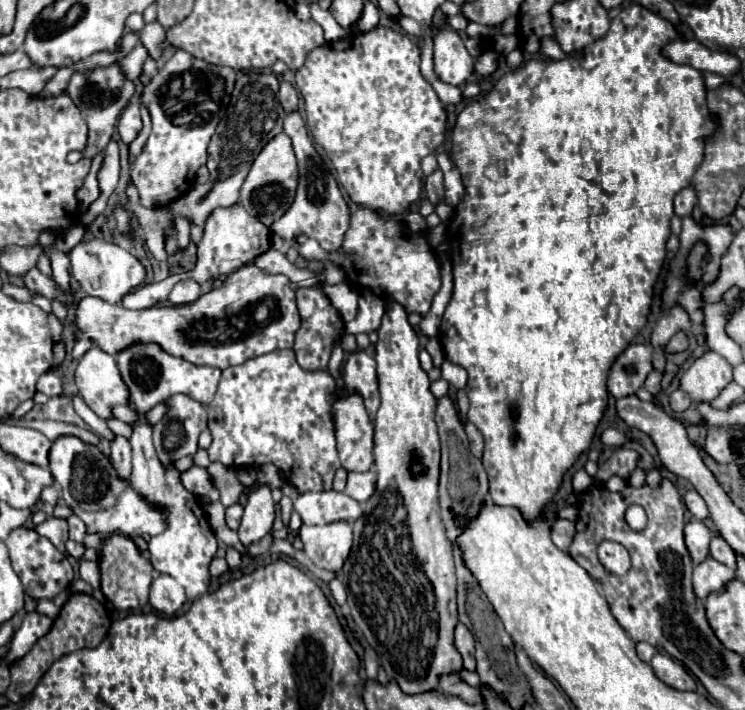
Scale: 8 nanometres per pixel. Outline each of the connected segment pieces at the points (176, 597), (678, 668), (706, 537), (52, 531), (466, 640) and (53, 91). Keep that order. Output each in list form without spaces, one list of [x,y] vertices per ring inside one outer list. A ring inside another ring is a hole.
[[[156,575],[150,587],[150,603],[156,611],[166,613],[166,615],[174,615],[182,603],[186,601],[186,593],[184,587],[170,575]]]
[[[665,651],[656,653],[650,665],[656,671],[656,677],[668,683],[670,687],[676,687],[680,691],[696,691],[696,681],[692,679],[692,675],[679,661],[670,657]]]
[[[696,519],[688,521],[684,527],[684,537],[686,537],[686,547],[694,563],[700,563],[700,559],[708,557],[712,531],[702,521],[696,521]]]
[[[48,517],[42,525],[36,525],[34,531],[46,539],[52,541],[52,545],[64,553],[64,543],[68,541],[68,523],[66,519],[56,519],[56,517]]]
[[[456,629],[456,647],[464,659],[464,667],[468,671],[476,669],[476,659],[474,659],[474,637],[468,629]]]
[[[60,67],[56,71],[56,75],[46,83],[41,95],[43,97],[54,97],[61,94],[66,87],[66,83],[68,83],[68,79],[72,77],[72,73],[74,73],[72,67]]]

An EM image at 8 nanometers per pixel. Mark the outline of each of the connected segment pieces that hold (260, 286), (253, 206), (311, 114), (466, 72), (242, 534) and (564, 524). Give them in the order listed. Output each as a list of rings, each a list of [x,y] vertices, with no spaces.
[[[248,263],[230,273],[220,289],[212,289],[188,305],[130,311],[88,295],[76,307],[76,325],[102,351],[112,355],[116,355],[120,347],[128,347],[128,343],[142,341],[158,343],[170,355],[194,365],[226,369],[274,349],[290,349],[300,327],[300,315],[290,279],[286,275],[266,273],[254,263]]]
[[[280,133],[254,159],[254,163],[250,167],[250,173],[248,173],[248,177],[246,177],[246,181],[240,189],[240,205],[252,217],[256,217],[260,223],[270,227],[292,205],[292,199],[294,199],[294,193],[296,193],[296,183],[298,183],[296,155],[292,151],[292,143],[290,143],[288,135]]]
[[[374,27],[372,31],[366,33],[358,33],[358,35],[346,35],[344,39],[326,43],[322,47],[316,47],[308,53],[304,65],[296,71],[296,85],[304,97],[304,109],[306,109],[306,127],[312,139],[326,151],[326,155],[330,157],[330,161],[334,163],[336,171],[338,171],[338,181],[344,187],[344,191],[350,195],[350,199],[362,207],[370,207],[376,211],[382,211],[386,215],[398,215],[404,213],[410,203],[414,203],[416,199],[420,199],[422,193],[422,169],[420,169],[420,161],[422,157],[434,153],[442,143],[444,143],[444,131],[446,131],[446,111],[442,101],[438,99],[436,91],[432,89],[432,85],[422,77],[420,73],[420,49],[416,43],[412,43],[408,39],[408,35],[396,33],[392,29],[386,27]]]
[[[440,29],[434,35],[434,71],[440,81],[458,87],[464,85],[474,71],[474,61],[454,29]]]
[[[262,485],[256,491],[248,495],[246,507],[244,507],[244,517],[238,529],[238,537],[242,545],[250,545],[254,541],[260,541],[274,523],[276,517],[276,507],[270,495],[270,487]]]
[[[556,519],[554,521],[554,525],[552,525],[552,541],[560,551],[568,553],[574,535],[576,535],[576,525],[572,521],[568,521],[568,519]]]

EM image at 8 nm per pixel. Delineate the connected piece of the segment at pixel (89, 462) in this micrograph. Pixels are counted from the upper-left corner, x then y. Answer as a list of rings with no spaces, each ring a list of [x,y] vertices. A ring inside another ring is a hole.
[[[62,435],[52,443],[48,459],[52,479],[62,487],[62,499],[86,523],[86,533],[110,533],[120,529],[126,535],[158,535],[166,529],[168,511],[138,495],[130,481],[118,477],[110,457],[96,445],[84,443],[74,435]]]

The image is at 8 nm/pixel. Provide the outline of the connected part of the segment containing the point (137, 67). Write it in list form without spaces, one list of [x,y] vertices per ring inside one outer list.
[[[136,45],[132,53],[128,53],[120,65],[124,67],[124,75],[128,75],[128,79],[138,79],[142,75],[142,67],[144,67],[144,61],[148,59],[148,51],[144,45]]]

